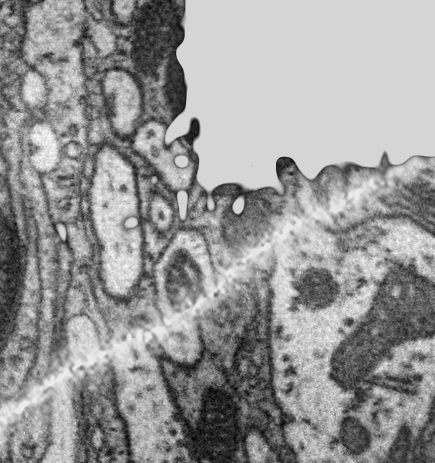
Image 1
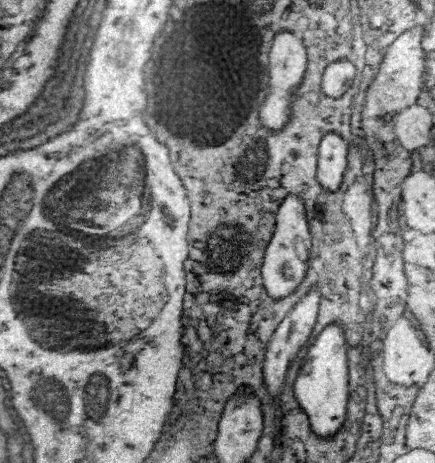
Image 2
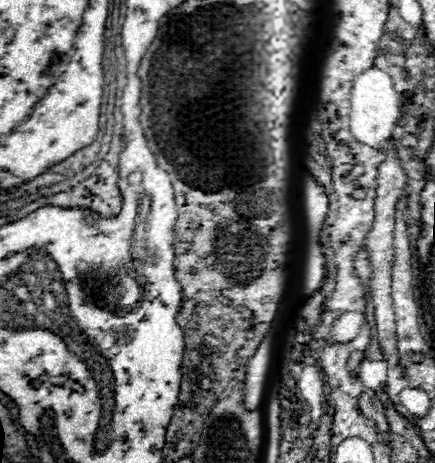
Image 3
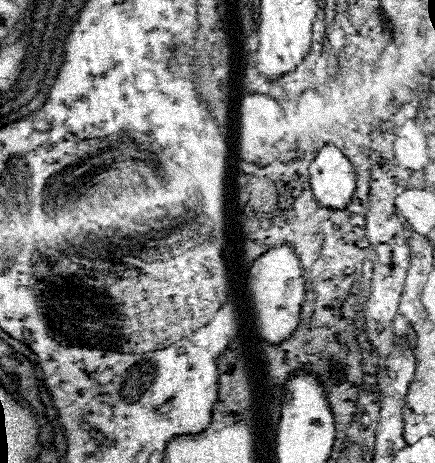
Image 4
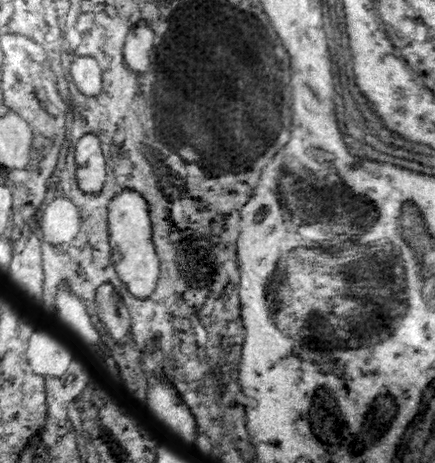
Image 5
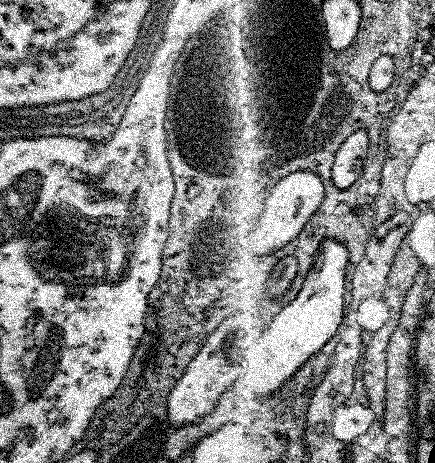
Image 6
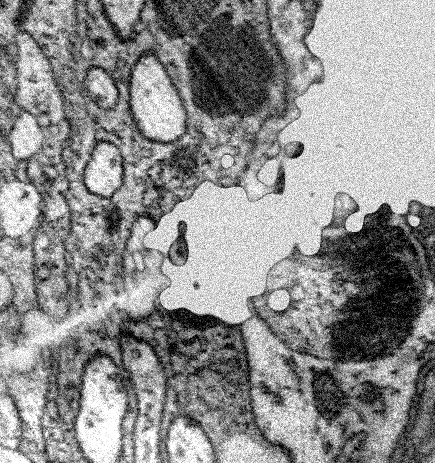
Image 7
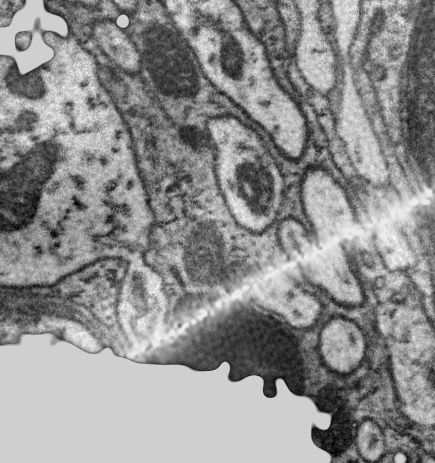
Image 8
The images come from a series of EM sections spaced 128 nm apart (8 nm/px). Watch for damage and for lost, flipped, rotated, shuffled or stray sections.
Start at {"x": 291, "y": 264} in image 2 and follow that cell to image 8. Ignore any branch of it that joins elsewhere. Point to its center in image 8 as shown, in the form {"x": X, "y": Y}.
{"x": 277, "y": 291}

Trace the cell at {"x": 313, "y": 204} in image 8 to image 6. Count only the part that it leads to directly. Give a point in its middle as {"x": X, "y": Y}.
{"x": 313, "y": 318}

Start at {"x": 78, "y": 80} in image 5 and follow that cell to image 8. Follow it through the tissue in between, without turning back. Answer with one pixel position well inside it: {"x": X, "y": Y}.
{"x": 371, "y": 443}

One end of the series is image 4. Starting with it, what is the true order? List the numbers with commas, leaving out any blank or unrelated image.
4, 7, 2, 5, 6, 3, 1, 8

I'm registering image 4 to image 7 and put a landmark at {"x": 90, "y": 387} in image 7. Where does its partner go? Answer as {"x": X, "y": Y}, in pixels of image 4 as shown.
{"x": 318, "y": 381}

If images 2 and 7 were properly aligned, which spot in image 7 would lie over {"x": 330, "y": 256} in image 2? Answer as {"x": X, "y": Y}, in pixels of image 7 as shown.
{"x": 110, "y": 253}

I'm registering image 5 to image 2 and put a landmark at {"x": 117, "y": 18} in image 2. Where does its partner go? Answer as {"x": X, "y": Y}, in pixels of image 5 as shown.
{"x": 311, "y": 24}

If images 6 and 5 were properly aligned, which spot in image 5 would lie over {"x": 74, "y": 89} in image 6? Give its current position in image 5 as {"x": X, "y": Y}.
{"x": 392, "y": 133}

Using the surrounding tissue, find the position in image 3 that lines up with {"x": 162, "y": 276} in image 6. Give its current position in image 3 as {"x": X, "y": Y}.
{"x": 195, "y": 295}

